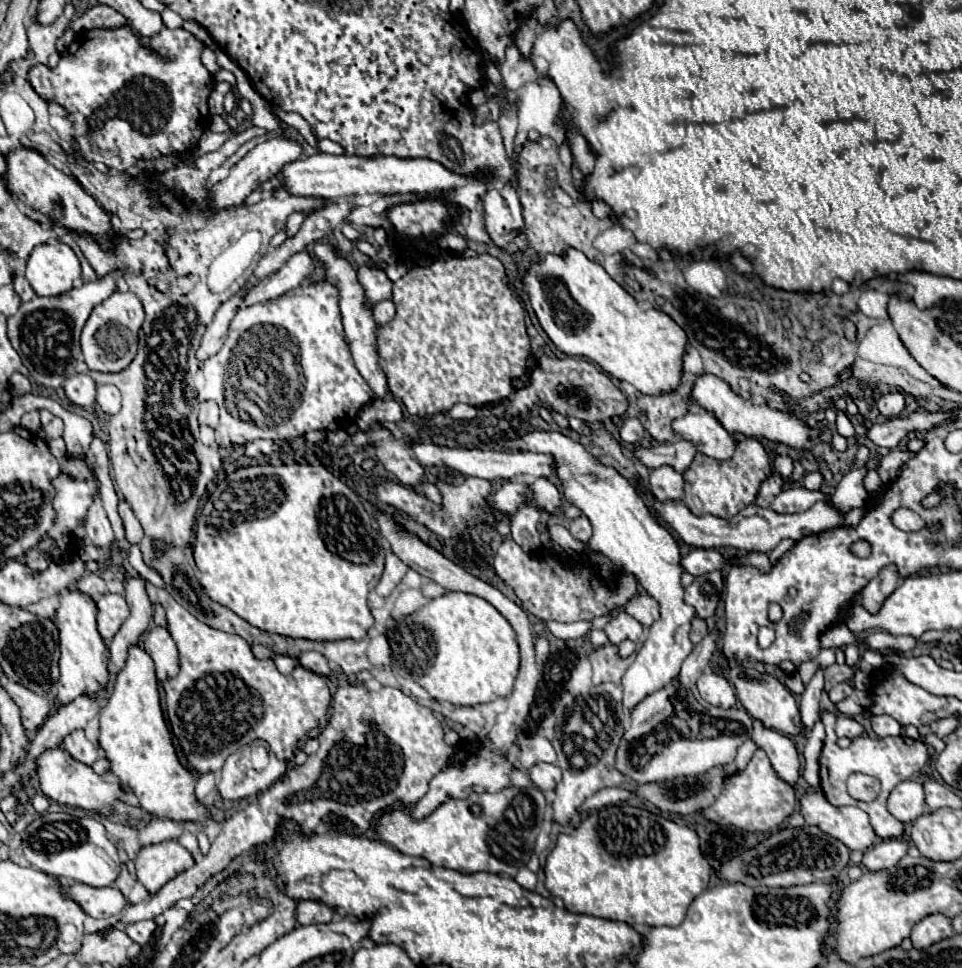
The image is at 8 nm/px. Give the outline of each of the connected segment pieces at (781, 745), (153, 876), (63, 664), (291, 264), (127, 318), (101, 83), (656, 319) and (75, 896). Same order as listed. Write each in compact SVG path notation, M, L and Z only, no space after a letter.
M754 720L752 740L756 742L756 746L760 746L768 754L776 774L784 782L794 786L794 782L798 780L798 772L800 772L800 760L790 738L776 730L766 728L760 720Z
M170 840L170 842L158 842L142 848L134 864L136 864L138 882L142 882L144 888L150 894L154 894L168 880L192 868L194 860L186 848L182 848L176 840Z
M68 590L60 596L56 608L56 626L60 632L60 678L56 682L58 698L62 704L72 702L84 692L96 692L108 684L108 660L110 652L96 628L96 602L80 590Z
M308 250L296 252L280 270L276 270L272 276L250 288L242 306L252 306L282 296L288 290L298 288L312 272L314 272L314 258L308 254Z
M114 292L108 300L104 300L102 304L98 304L90 318L86 320L84 328L82 328L82 336L80 336L80 346L82 346L82 354L84 354L84 362L90 370L98 370L98 372L122 372L124 368L130 366L130 362L136 356L138 350L138 336L132 330L132 326L138 326L138 322L134 322L134 316L140 312L136 308L142 308L140 300L132 294L132 292Z
M130 26L88 30L80 34L84 36L74 38L74 42L68 46L68 52L62 54L54 70L40 64L28 74L30 84L42 98L54 98L70 112L68 118L76 130L74 148L80 152L80 156L86 160L104 162L106 166L124 172L140 158L154 160L172 152L180 156L190 152L206 130L210 116L208 96L214 78L200 60L204 44L184 28L170 30L166 26L162 26L162 30L152 38L140 36Z
M566 248L562 254L546 254L532 260L522 276L522 290L528 294L530 306L536 312L542 330L562 354L584 356L610 376L630 382L642 394L670 392L678 386L682 374L682 354L688 344L684 330L660 310L640 310L636 300L616 280L612 280L600 264L588 260L580 250Z
M64 884L66 886L66 894L72 896L72 900L76 900L84 912L92 918L110 918L120 914L126 906L128 900L126 896L122 896L122 892L118 888L92 888L86 884Z

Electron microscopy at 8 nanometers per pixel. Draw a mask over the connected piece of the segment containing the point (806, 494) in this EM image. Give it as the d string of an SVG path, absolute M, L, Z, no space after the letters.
M796 486L796 488L782 490L770 508L778 514L796 514L808 510L818 500L828 500L828 498L822 492L810 492L804 486Z

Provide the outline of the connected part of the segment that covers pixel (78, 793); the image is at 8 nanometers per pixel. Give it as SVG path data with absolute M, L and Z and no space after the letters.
M48 748L44 750L38 758L36 758L36 766L38 766L38 780L40 780L40 790L60 802L60 804L68 804L68 806L76 806L82 810L98 810L102 814L110 814L112 812L112 802L120 800L124 790L120 784L116 782L106 782L102 780L102 776L98 776L90 766L78 762L76 758L72 758L64 748Z

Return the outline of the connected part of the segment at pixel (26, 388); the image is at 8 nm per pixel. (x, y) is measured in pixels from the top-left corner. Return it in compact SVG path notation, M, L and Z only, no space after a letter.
M16 372L16 374L10 378L10 384L12 384L14 392L20 394L20 396L24 396L24 394L30 392L30 380L28 380L24 374L18 374L18 372Z

